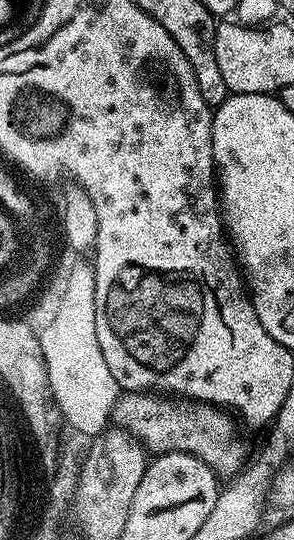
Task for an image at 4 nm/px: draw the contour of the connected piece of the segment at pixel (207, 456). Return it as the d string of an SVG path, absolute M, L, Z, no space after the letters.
M125 392L117 399L111 422L114 427L135 435L146 451L154 455L194 454L218 476L236 474L247 461L234 415L222 407L210 406L208 402L174 400L157 392Z

